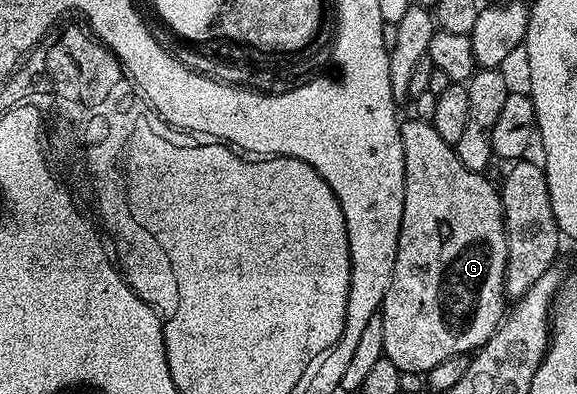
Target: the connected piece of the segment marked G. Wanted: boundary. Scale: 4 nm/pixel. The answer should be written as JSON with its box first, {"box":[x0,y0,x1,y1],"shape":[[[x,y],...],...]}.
{"box":[382,120,508,375],"shape":[[[405,120],[401,124],[400,134],[402,135],[402,151],[404,152],[404,199],[406,207],[402,211],[398,251],[394,259],[394,275],[390,279],[390,287],[382,306],[384,314],[382,339],[384,340],[384,356],[390,359],[390,363],[394,363],[394,367],[400,369],[401,374],[420,373],[420,375],[426,375],[430,371],[430,367],[438,367],[438,363],[443,363],[446,359],[475,354],[495,335],[506,316],[504,276],[506,275],[508,252],[506,251],[506,231],[504,230],[504,208],[500,202],[497,186],[495,184],[492,186],[484,173],[475,173],[466,167],[462,167],[462,159],[458,159],[455,148],[448,145],[446,139],[442,139],[442,135],[438,135],[438,131],[430,121]]]}

